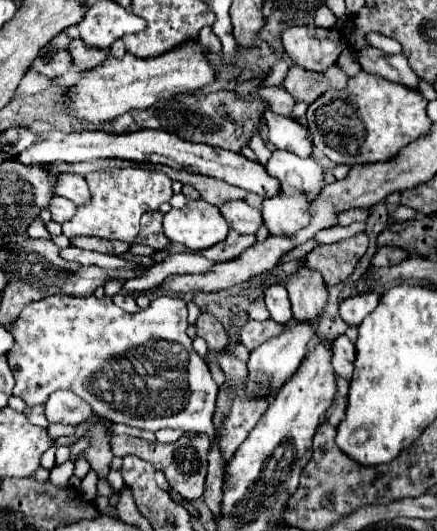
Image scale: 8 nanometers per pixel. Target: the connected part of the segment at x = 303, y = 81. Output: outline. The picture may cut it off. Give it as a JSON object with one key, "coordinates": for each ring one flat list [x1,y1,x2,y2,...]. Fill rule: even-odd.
{"coordinates":[[289,67,289,73,283,79,283,89,295,99,313,103,317,97,321,97,329,89,345,89,349,77,337,67,329,67,327,71,307,71,303,67]]}

